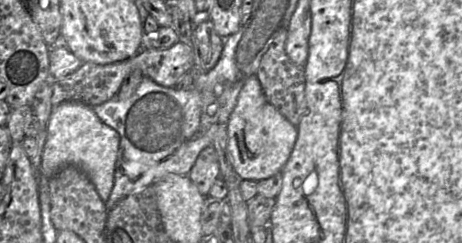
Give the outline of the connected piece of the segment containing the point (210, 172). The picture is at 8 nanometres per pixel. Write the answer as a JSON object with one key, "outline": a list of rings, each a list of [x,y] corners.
{"outline":[[[213,145],[201,151],[188,176],[200,194],[208,197],[212,185],[220,177],[218,155]]]}

